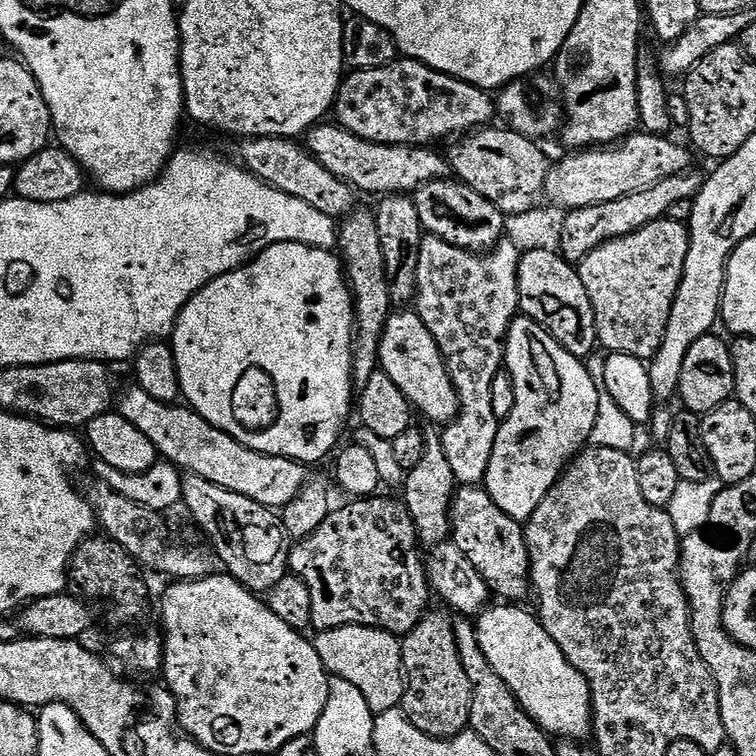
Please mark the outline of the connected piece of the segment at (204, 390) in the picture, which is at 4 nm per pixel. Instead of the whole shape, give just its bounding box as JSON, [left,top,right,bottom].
[170,244,354,466]

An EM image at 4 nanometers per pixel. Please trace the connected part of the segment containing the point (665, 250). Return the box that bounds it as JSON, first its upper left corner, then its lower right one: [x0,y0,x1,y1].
[578,218,687,362]

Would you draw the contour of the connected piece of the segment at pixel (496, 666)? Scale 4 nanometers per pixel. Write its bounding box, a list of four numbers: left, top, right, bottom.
[474,602,592,741]

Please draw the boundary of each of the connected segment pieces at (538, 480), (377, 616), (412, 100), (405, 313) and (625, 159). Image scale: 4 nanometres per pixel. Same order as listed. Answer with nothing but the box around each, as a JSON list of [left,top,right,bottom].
[[483,315,598,522],[288,498,430,638],[334,58,494,146],[380,310,460,426],[546,130,693,210]]

